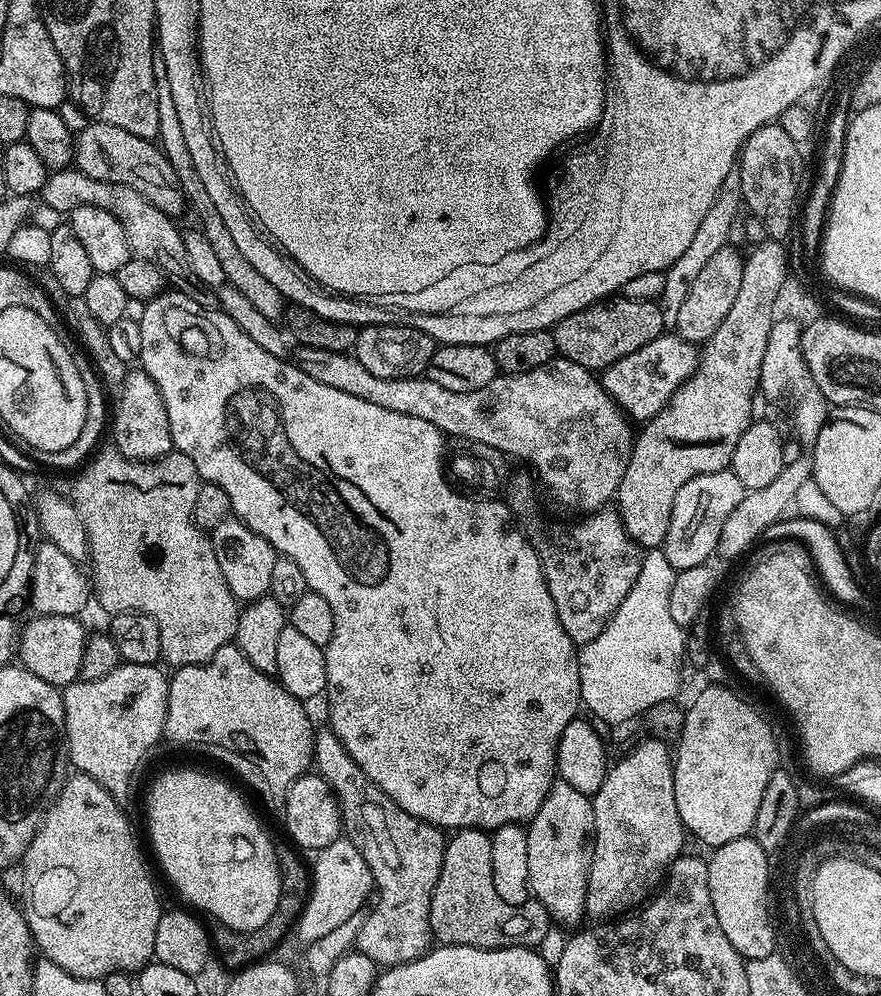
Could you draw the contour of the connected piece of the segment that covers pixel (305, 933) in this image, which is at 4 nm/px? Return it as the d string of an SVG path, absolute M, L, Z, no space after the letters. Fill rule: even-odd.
M347 838L330 842L330 846L319 849L315 856L316 865L313 863L310 868L310 891L298 916L298 928L300 926L300 936L304 942L330 934L352 915L359 913L364 908L363 904L369 903L374 892L372 868L366 866L366 858L358 854Z

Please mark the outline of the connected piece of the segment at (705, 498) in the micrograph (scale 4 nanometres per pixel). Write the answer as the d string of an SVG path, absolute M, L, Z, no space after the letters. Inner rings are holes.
M730 470L698 474L690 478L678 490L678 498L674 498L674 514L670 514L670 530L666 530L666 538L662 550L674 569L689 568L699 564L707 565L708 559L714 556L719 546L722 528L734 508L742 502L746 489Z

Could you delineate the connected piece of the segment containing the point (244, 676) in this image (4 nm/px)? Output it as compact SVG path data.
M235 643L222 646L214 658L204 664L191 664L175 669L168 682L168 713L164 723L164 736L176 744L213 744L228 752L237 752L240 761L236 768L248 779L248 784L264 799L268 808L283 809L288 787L313 767L312 741L314 727L303 703L294 699L280 681L262 674L250 666L250 658L242 654Z

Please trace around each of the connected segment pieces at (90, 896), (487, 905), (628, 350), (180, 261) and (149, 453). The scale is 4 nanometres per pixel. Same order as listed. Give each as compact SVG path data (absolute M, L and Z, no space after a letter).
M83 774L69 775L64 781L60 795L52 803L51 808L44 813L44 820L40 824L40 829L36 831L35 838L30 842L30 846L24 852L22 869L24 868L24 902L22 900L22 911L28 920L28 925L34 937L34 943L47 959L52 960L58 966L62 966L71 976L77 976L83 980L100 980L108 976L111 972L128 972L139 970L155 957L154 934L158 934L158 922L162 915L160 908L160 892L156 889L156 884L152 881L152 872L148 869L148 864L144 861L144 856L140 853L140 844L136 841L136 832L132 829L132 824L128 821L125 809L117 804L116 799L94 778Z
M461 828L453 836L445 843L442 870L430 898L433 937L441 945L471 948L511 948L524 941L539 946L550 927L548 910L535 898L522 905L507 905L498 898L491 877L491 835L479 828Z
M617 294L597 304L586 306L566 318L562 318L551 329L557 353L563 359L574 362L583 368L603 370L609 368L618 358L642 350L646 342L665 335L662 310L655 299L631 300L628 294Z
M69 166L49 171L44 183L42 204L65 214L78 210L78 206L98 206L114 214L114 218L122 222L122 231L126 233L126 242L130 246L132 255L146 258L146 262L154 262L154 266L163 270L171 287L175 291L186 294L190 300L198 302L198 306L206 310L220 307L216 291L206 288L202 278L198 278L198 274L194 274L193 268L190 267L190 257L186 255L184 232L176 229L177 221L162 210L158 210L158 206L154 206L154 202L138 194L138 190L130 186L122 186L118 182L98 182L98 178L90 178L75 166Z
M143 370L125 374L120 397L116 400L116 413L113 411L110 416L110 434L111 430L115 451L121 452L128 460L151 462L173 451L166 402L162 402L162 394L150 374Z

